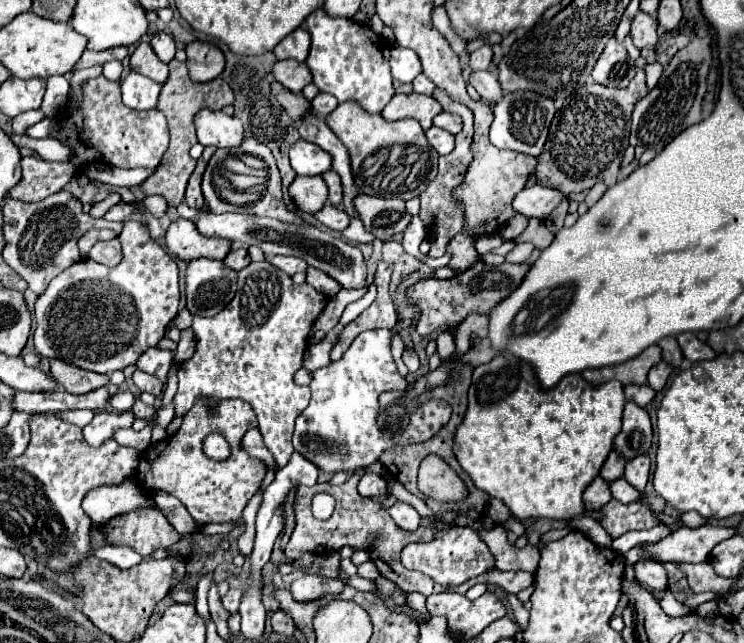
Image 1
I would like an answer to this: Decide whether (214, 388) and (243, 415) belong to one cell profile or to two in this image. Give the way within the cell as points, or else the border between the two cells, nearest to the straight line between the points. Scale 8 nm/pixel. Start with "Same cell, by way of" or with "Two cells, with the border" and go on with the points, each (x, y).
Two cells, with the border (219, 403), (225, 399), (240, 399), (244, 402), (247, 402), (252, 407), (252, 410), (254, 410), (255, 415), (257, 416), (257, 427)

